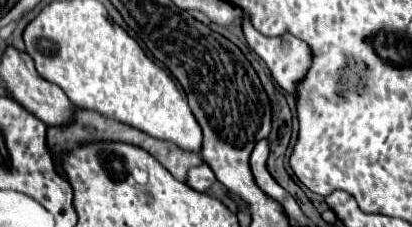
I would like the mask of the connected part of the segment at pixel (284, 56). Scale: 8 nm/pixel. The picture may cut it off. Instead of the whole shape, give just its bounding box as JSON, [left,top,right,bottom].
[243,21,311,93]

